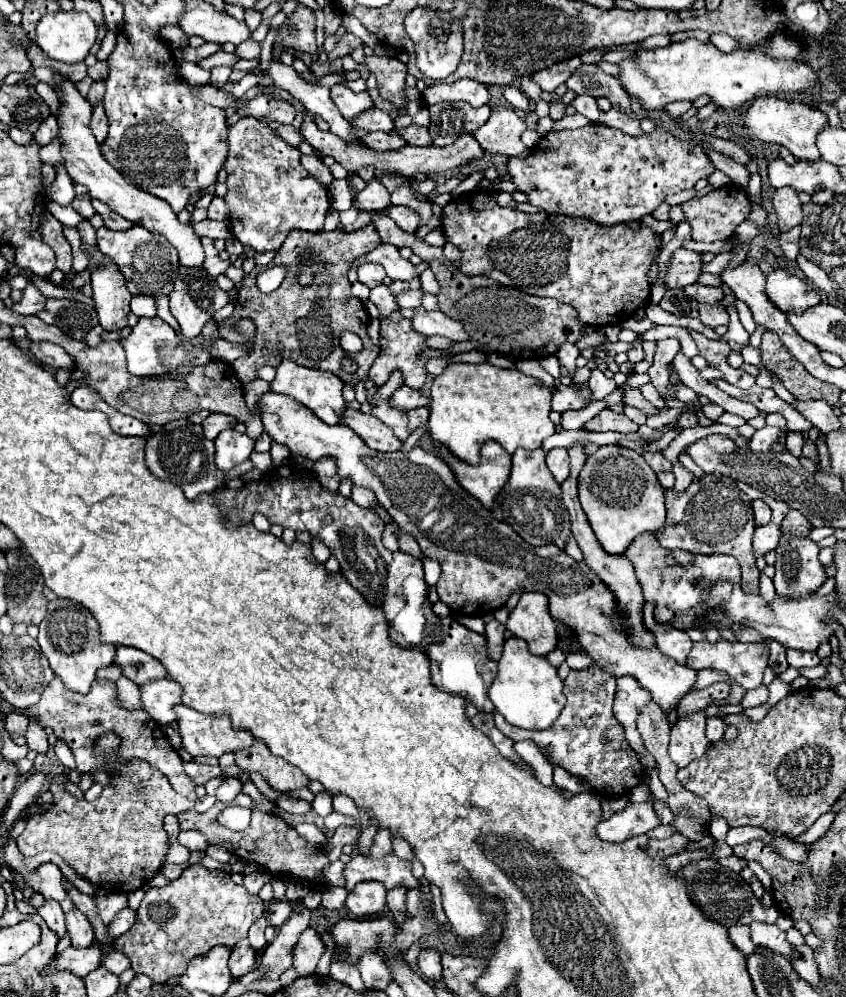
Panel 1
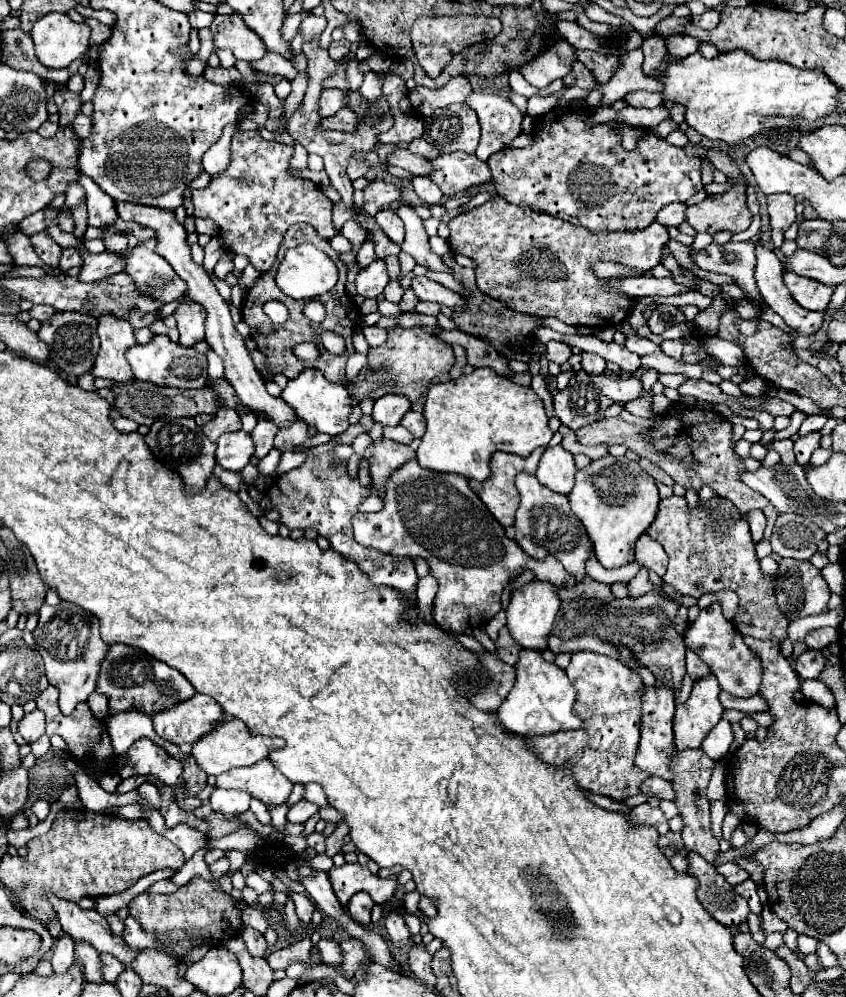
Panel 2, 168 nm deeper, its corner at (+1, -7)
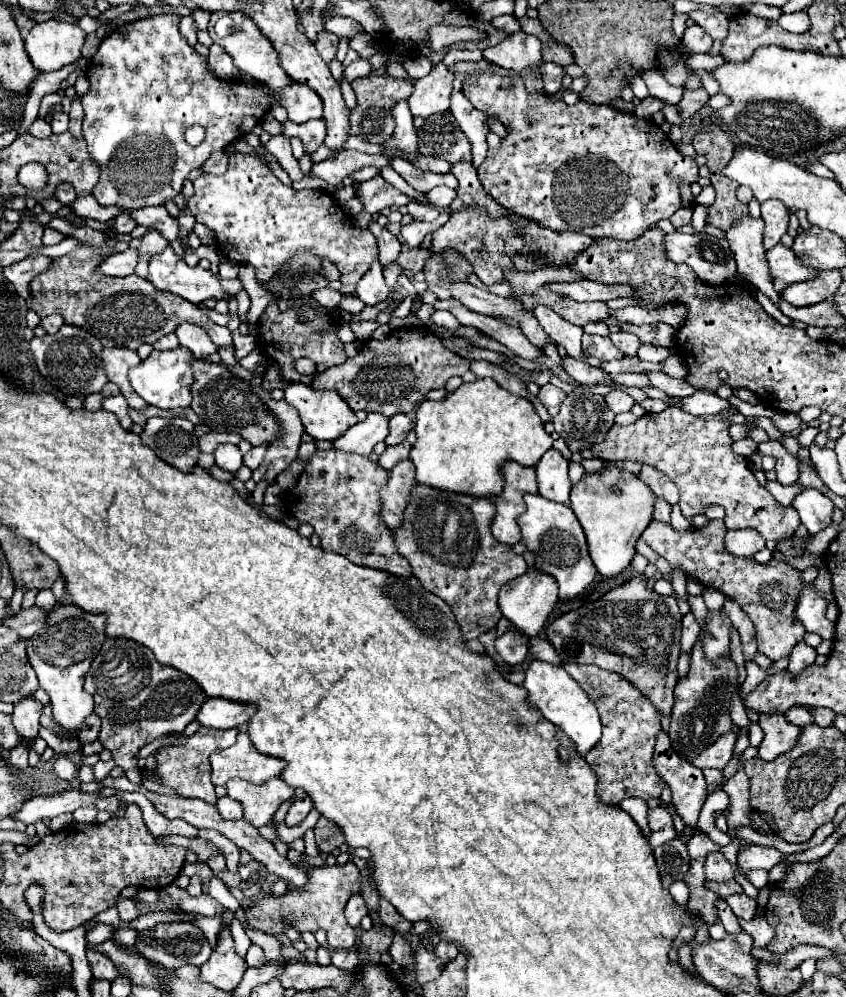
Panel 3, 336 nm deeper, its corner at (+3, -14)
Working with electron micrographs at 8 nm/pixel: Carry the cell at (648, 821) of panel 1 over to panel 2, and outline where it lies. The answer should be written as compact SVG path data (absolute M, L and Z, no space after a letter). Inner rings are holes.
M647 803L635 807L627 817L631 817L631 821L637 821L637 823L645 823L645 825L655 827L659 835L665 835L669 831L669 823L663 817L663 811L661 809L653 809Z

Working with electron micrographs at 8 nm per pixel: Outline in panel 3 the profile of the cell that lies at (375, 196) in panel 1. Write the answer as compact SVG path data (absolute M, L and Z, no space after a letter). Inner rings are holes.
M381 176L371 178L367 182L359 182L355 194L363 204L363 210L369 214L377 214L389 206L405 206L409 202L409 198L403 192L399 192Z

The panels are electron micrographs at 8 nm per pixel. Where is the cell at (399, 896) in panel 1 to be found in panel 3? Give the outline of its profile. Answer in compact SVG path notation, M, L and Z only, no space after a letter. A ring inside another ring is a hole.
M395 934L393 936L393 944L389 948L389 954L391 958L401 964L405 968L405 964L411 964L413 962L413 956L411 956L411 944L401 936L401 934Z

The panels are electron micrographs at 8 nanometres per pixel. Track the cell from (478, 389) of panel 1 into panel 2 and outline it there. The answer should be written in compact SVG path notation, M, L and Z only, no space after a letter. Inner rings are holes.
M475 369L449 383L433 385L427 393L423 415L427 429L417 449L419 465L475 481L489 477L489 459L495 451L529 457L533 449L547 447L553 437L539 395L531 387L517 385L491 369Z

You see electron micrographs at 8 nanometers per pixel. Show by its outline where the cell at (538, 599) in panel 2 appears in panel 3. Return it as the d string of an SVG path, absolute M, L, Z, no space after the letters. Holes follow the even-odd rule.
M537 570L525 572L523 576L511 580L499 592L499 608L501 608L503 616L529 638L535 638L543 630L557 600L559 600L557 598L557 582L553 580L553 576L545 576L543 572L537 572Z

